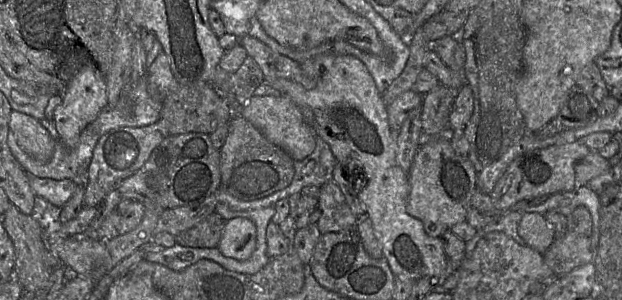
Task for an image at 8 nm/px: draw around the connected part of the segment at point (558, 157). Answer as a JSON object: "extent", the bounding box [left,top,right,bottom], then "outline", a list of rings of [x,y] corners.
{"extent":[489,141,591,212],"outline":[[[581,141],[538,148],[515,158],[496,182],[489,194],[499,212],[507,212],[515,203],[559,192],[572,191],[577,187],[575,163],[591,150]]]}

